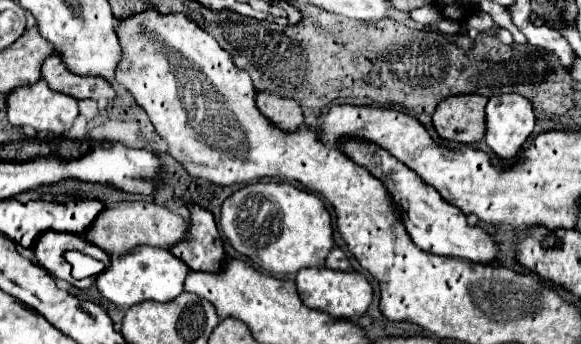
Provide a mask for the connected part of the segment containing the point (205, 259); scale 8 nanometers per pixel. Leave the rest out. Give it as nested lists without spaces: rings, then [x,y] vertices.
[[[189,204],[189,228],[187,236],[171,246],[171,254],[181,258],[191,270],[203,272],[217,272],[221,262],[225,260],[223,242],[219,244],[221,236],[213,222],[213,214],[197,204]]]

